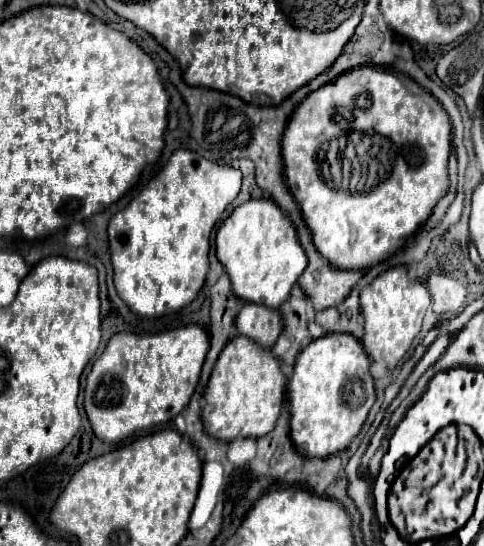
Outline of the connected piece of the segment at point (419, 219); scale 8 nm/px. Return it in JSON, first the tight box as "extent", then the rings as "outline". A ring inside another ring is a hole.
{"extent":[282,67,452,271],"outline":[[[358,67],[352,69],[332,83],[326,83],[318,91],[310,93],[294,111],[282,139],[282,159],[286,185],[300,205],[302,217],[312,231],[316,249],[334,267],[364,271],[376,263],[388,259],[398,251],[406,237],[414,235],[432,215],[436,203],[448,193],[448,157],[452,151],[452,123],[438,99],[422,89],[414,79],[406,75],[392,75],[386,67]],[[344,131],[368,133],[374,131],[384,137],[384,155],[378,169],[378,181],[374,181],[374,191],[370,193],[346,193],[328,187],[322,177],[318,151],[324,143],[340,137]]]}

